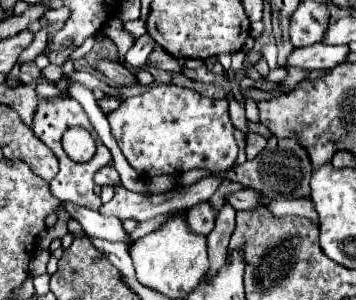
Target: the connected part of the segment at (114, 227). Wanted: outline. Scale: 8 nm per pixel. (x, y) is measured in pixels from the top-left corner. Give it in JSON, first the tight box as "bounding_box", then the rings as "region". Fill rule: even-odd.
{"bounding_box":[62,202,130,246],"region":[[[62,202],[62,206],[66,208],[66,212],[76,218],[84,232],[90,238],[100,238],[100,240],[108,240],[108,242],[122,242],[126,246],[130,246],[130,234],[124,230],[122,220],[118,220],[116,216],[104,216],[96,210],[88,210],[88,208],[78,208],[76,204],[66,204]]]}

